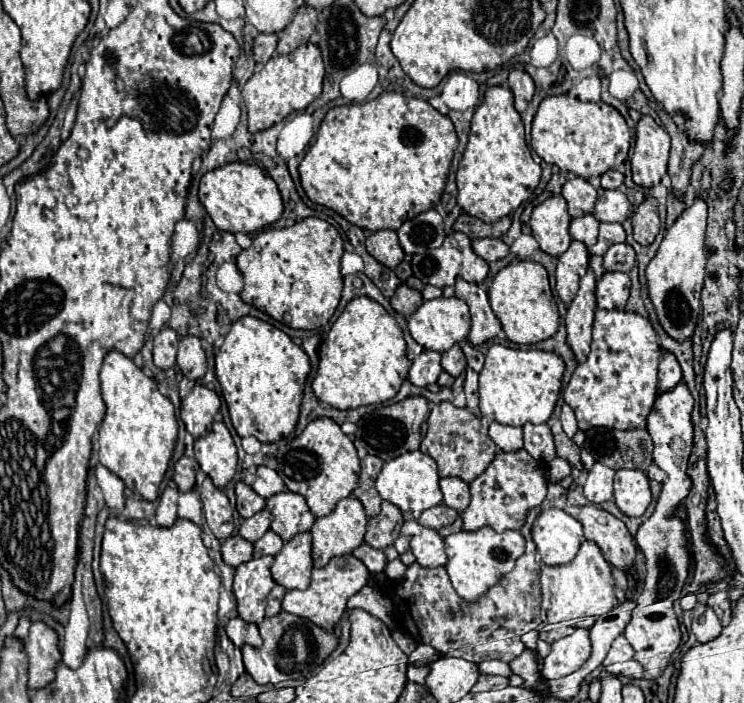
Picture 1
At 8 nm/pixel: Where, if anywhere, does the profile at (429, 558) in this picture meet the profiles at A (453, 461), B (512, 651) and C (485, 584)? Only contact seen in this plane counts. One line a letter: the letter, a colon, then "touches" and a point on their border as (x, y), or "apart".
A: apart
B: touches (427, 567)
C: touches (446, 553)

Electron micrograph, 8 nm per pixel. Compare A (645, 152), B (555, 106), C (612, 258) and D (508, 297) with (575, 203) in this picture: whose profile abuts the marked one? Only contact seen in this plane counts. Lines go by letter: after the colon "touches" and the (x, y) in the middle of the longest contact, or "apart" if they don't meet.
A: apart
B: touches (582, 177)
C: apart
D: apart

